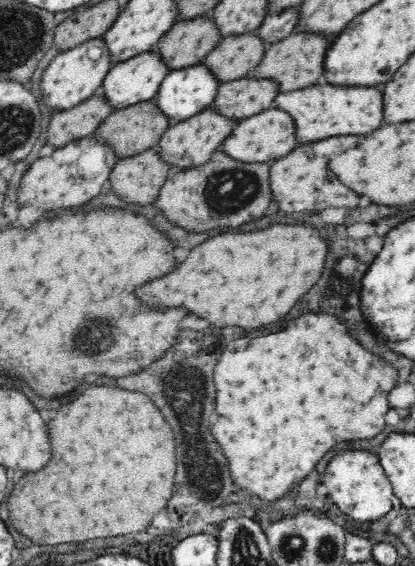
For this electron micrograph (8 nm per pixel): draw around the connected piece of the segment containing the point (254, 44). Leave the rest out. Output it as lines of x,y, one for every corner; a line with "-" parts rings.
258,32
231,33
223,36
215,49
203,59
221,82
233,81
248,75
262,59
269,44

